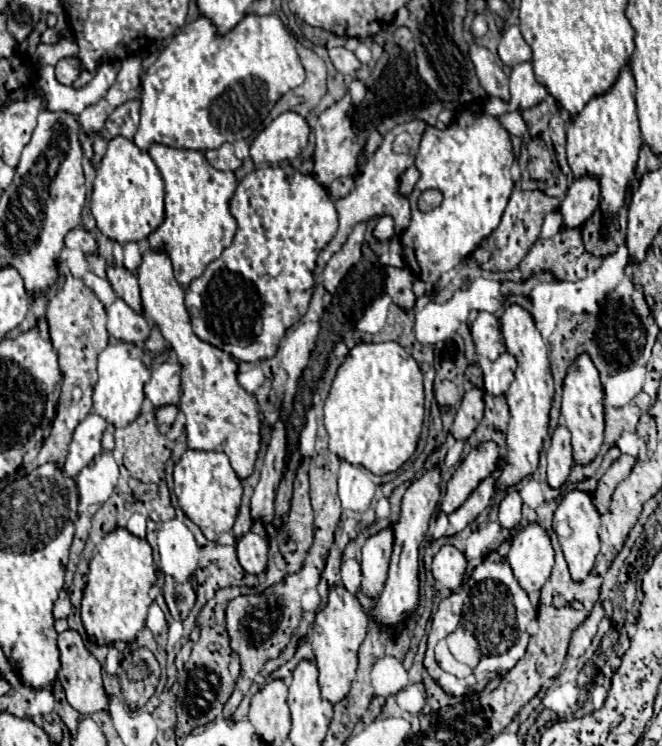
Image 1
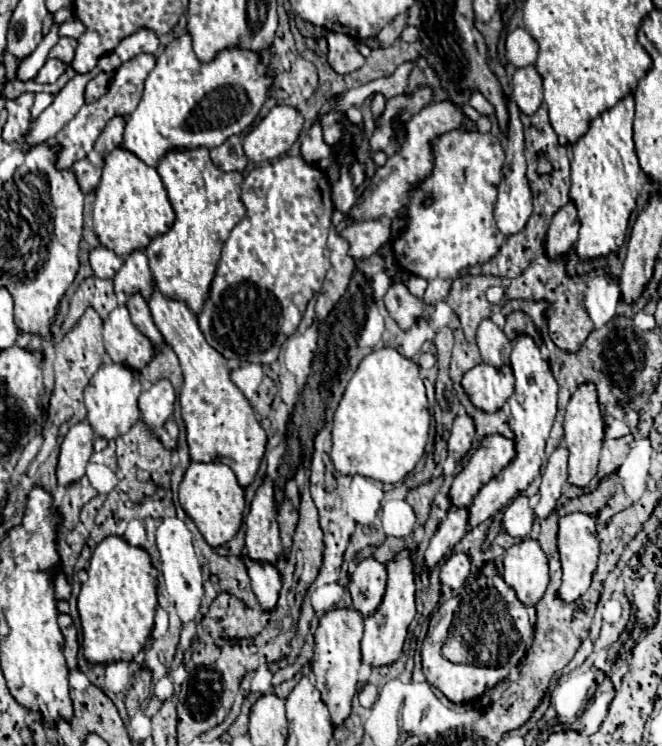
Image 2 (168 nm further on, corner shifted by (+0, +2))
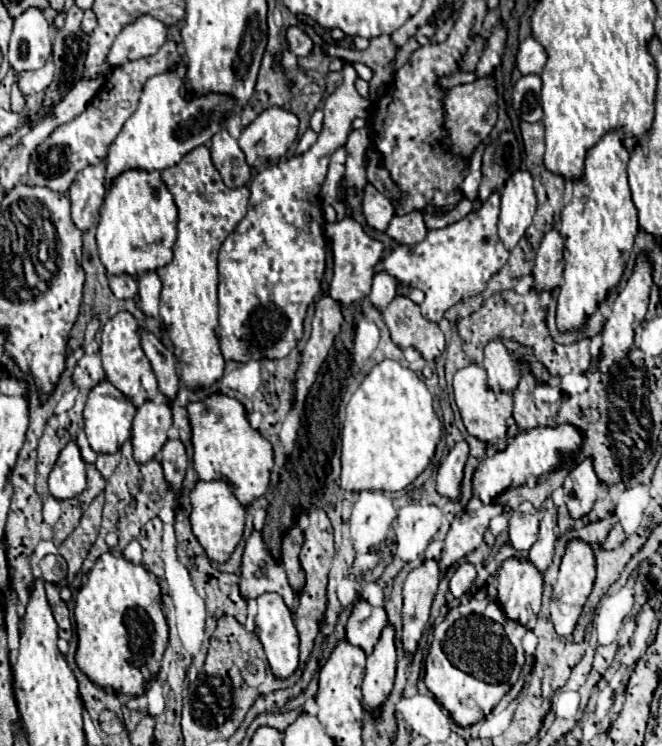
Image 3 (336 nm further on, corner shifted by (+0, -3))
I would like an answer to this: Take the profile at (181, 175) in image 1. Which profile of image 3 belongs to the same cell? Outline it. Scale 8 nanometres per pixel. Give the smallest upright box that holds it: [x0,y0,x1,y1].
[156,146,248,390]

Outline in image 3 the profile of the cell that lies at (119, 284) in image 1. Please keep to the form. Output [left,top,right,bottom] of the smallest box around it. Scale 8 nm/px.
[140,332,180,404]

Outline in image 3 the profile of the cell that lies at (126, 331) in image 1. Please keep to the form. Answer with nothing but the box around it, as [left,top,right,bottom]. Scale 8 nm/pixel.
[100,312,158,408]

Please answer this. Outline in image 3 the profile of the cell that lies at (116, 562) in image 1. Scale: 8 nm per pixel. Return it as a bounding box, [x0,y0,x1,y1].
[76,554,168,696]

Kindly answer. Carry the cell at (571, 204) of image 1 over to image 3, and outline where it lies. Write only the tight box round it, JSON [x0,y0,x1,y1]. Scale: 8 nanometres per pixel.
[532,230,564,292]

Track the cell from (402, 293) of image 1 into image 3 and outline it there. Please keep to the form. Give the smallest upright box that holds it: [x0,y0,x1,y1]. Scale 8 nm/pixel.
[382,296,444,362]

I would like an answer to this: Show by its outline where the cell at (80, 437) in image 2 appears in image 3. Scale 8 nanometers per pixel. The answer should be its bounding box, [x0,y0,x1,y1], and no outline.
[48,442,86,500]

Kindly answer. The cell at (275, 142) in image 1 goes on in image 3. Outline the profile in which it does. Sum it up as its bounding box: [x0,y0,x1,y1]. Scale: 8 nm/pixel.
[238,106,298,168]

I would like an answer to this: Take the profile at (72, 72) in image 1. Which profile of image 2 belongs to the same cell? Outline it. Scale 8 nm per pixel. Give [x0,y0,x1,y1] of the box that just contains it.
[36,59,68,83]

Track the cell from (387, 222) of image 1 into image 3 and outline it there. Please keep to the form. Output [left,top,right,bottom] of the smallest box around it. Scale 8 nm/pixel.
[324,218,382,310]

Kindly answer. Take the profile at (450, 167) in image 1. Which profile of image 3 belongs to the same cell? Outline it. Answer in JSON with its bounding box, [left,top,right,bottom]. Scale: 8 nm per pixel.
[374,192,510,322]

